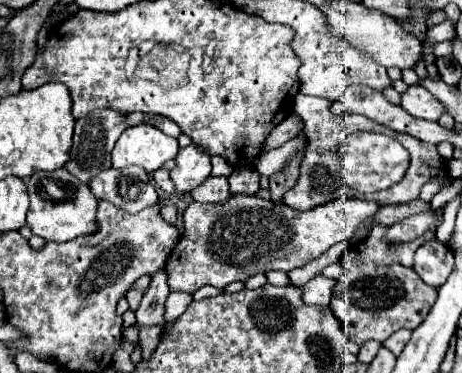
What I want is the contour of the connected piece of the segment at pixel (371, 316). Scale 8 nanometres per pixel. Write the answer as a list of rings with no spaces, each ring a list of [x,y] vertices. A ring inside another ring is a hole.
[[[379,225],[367,239],[349,245],[341,257],[343,277],[337,281],[331,295],[331,309],[343,323],[347,339],[357,345],[363,345],[369,339],[387,341],[403,327],[415,329],[425,321],[437,297],[437,291],[423,283],[413,269],[403,267],[395,257],[391,257],[389,243],[383,241],[385,229],[385,225]]]

